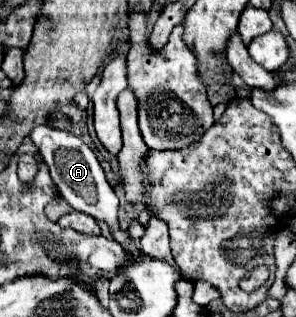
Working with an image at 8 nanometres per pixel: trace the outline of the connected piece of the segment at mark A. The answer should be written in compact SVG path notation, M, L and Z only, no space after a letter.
M37 125L31 129L29 139L33 141L33 145L39 149L45 165L49 167L51 179L55 181L59 195L77 211L83 211L95 219L105 221L111 230L114 240L116 240L127 253L131 253L135 259L139 259L139 248L135 244L134 239L129 237L117 223L117 207L119 207L119 199L115 195L115 191L111 189L111 185L105 179L105 173L95 157L95 153L89 149L89 145L83 143L81 137L75 137L67 131L55 129L51 125Z

